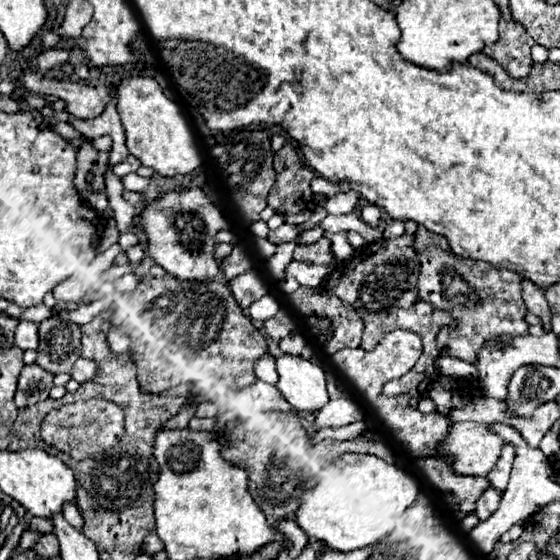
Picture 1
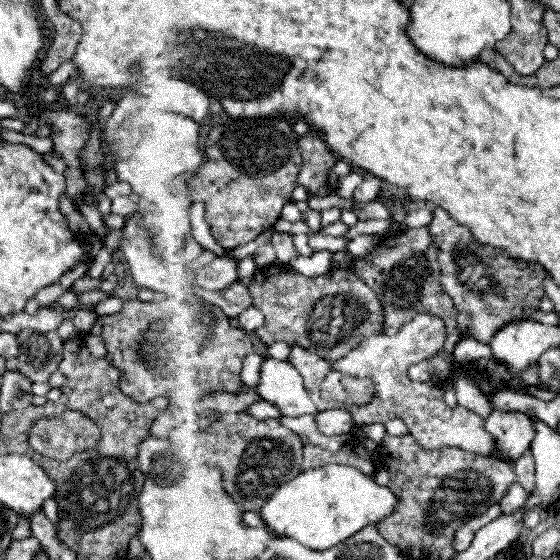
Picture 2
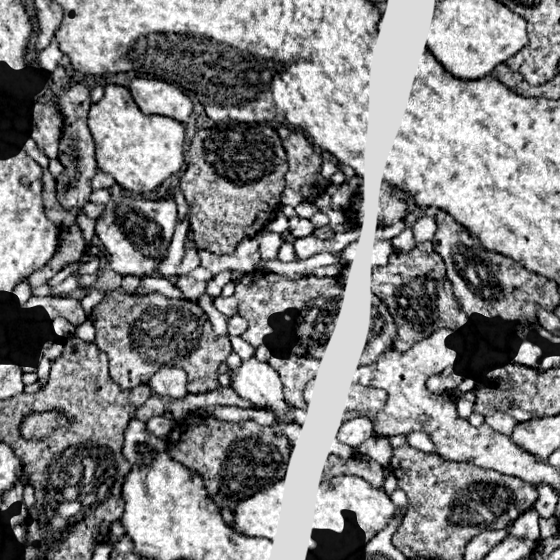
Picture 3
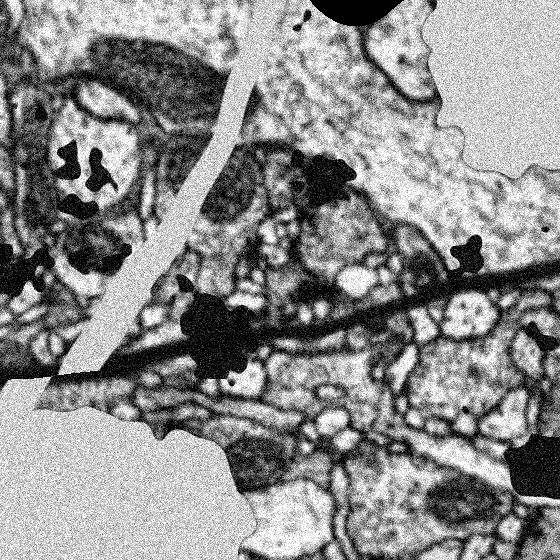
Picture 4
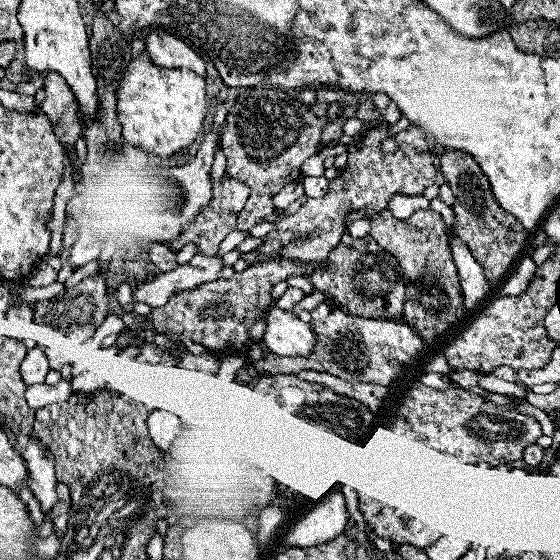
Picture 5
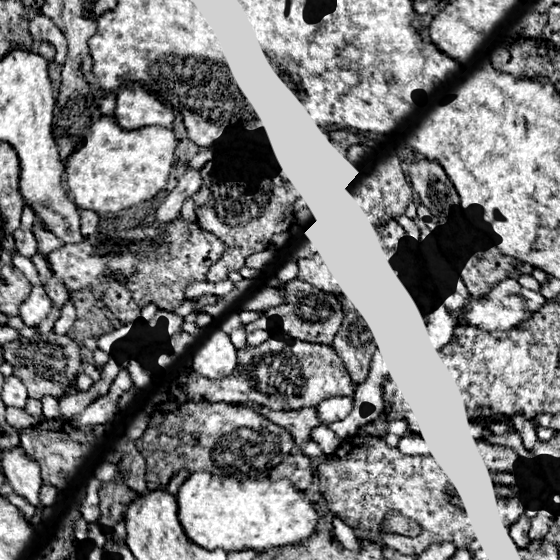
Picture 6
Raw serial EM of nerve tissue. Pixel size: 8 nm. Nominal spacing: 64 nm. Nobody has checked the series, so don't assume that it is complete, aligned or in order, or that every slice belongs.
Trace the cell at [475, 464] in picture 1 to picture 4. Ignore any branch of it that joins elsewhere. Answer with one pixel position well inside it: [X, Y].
[511, 419]

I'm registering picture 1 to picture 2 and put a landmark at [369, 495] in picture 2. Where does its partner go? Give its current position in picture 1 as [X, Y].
[384, 484]

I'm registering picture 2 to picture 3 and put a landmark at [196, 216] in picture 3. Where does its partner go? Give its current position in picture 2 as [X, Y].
[211, 211]

